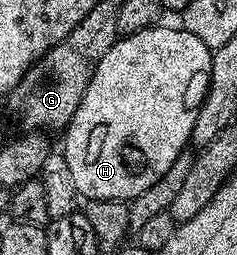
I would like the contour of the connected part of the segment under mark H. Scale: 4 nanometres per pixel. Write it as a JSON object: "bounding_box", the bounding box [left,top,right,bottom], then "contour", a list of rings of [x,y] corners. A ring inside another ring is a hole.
{"bounding_box":[62,25,212,201],"contour":[[[157,25],[144,28],[141,32],[136,32],[133,35],[117,38],[116,44],[108,50],[106,57],[102,57],[102,61],[98,61],[98,69],[94,69],[94,77],[90,77],[90,85],[86,85],[86,93],[82,97],[74,117],[69,121],[66,130],[63,132],[64,147],[62,146],[62,154],[66,159],[66,164],[70,167],[70,174],[74,179],[74,189],[85,200],[118,199],[131,201],[134,197],[146,193],[146,189],[150,189],[150,185],[154,185],[154,181],[158,181],[158,177],[162,177],[162,173],[166,173],[166,169],[170,169],[170,165],[174,165],[176,158],[189,146],[194,121],[198,117],[198,109],[208,92],[212,51],[206,45],[202,45],[202,41],[198,41],[198,37],[194,37],[194,33],[185,31],[179,26],[176,26],[177,28],[164,26]]]}

